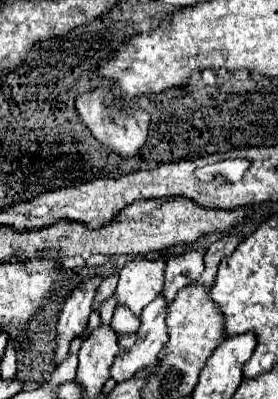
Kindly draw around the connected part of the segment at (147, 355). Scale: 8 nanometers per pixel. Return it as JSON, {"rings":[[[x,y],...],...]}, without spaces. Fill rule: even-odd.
{"rings":[[[159,295],[143,309],[141,327],[137,331],[137,343],[129,351],[117,355],[117,359],[113,361],[111,377],[117,383],[131,379],[139,369],[157,363],[161,349],[169,341],[169,331],[165,327],[167,309],[169,303],[165,303],[163,295]]]}

